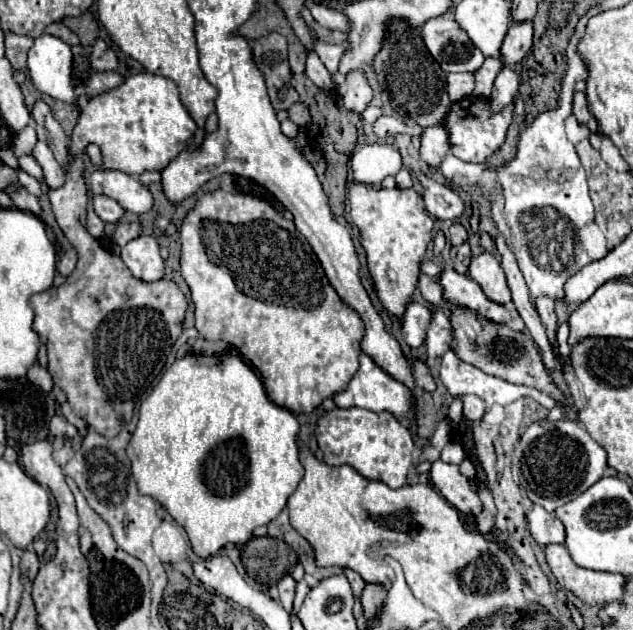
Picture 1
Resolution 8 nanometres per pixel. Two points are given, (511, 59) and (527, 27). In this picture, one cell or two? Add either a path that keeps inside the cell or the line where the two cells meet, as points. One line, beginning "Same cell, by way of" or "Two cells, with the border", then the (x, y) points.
Same cell, by way of (511, 53)

